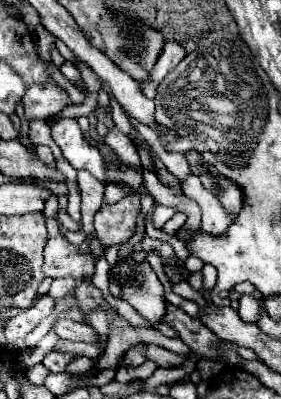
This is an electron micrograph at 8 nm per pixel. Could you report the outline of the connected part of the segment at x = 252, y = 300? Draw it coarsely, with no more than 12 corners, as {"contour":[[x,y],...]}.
{"contour":[[240,295],[238,315],[256,323],[264,313],[264,303],[254,295]]}

